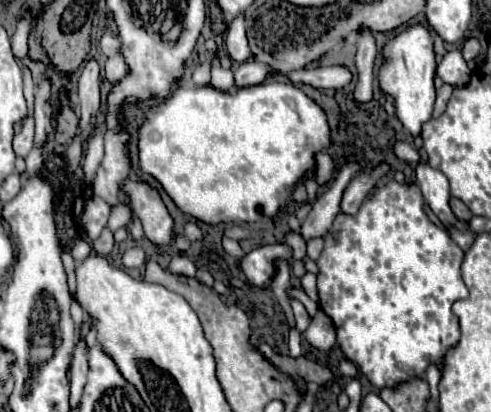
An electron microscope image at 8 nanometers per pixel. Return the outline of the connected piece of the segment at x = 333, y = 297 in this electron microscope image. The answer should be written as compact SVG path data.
M389 180L363 202L357 216L339 212L323 238L325 248L317 260L319 308L333 320L343 356L379 390L381 386L397 386L397 382L423 376L431 364L443 370L445 354L457 346L461 336L453 302L467 298L469 290L459 270L463 250L449 238L445 228L429 220L419 186Z

